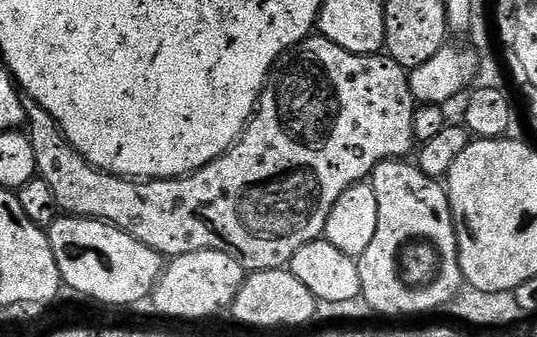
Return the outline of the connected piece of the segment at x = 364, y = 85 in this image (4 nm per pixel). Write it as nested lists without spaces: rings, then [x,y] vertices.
[[[311,37],[305,39],[303,43],[297,43],[278,59],[274,64],[274,70],[266,78],[266,88],[262,90],[258,105],[254,108],[254,116],[250,118],[245,131],[242,132],[242,136],[233,147],[229,147],[220,157],[216,157],[211,163],[201,167],[199,171],[177,179],[139,181],[124,179],[120,175],[109,175],[106,171],[101,171],[99,167],[90,164],[71,143],[66,141],[62,132],[59,131],[52,113],[48,113],[48,109],[36,105],[36,101],[27,97],[23,98],[22,104],[28,116],[28,134],[32,141],[32,149],[36,153],[37,178],[48,181],[52,194],[56,196],[59,212],[75,219],[100,219],[104,223],[111,223],[112,226],[119,227],[124,233],[128,233],[136,241],[148,245],[148,249],[152,249],[163,257],[196,253],[204,249],[229,253],[232,257],[236,257],[236,261],[240,261],[240,265],[247,273],[283,270],[292,261],[296,249],[304,249],[304,245],[308,245],[313,239],[323,238],[328,213],[332,213],[332,205],[336,205],[336,201],[340,201],[340,193],[344,193],[344,189],[369,180],[370,176],[374,174],[376,165],[383,163],[386,159],[406,159],[409,151],[411,150],[411,154],[416,147],[412,129],[412,117],[416,104],[410,88],[410,76],[407,68],[401,67],[397,61],[385,53],[376,55],[348,53],[348,49],[340,49],[340,45],[321,37]]]

